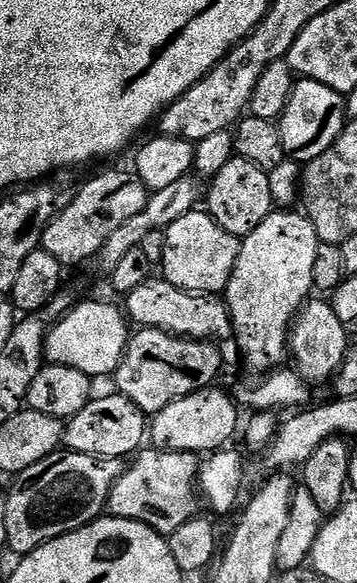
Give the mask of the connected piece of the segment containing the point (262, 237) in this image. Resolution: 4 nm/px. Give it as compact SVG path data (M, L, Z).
M273 210L257 230L242 237L237 266L227 283L225 303L231 316L233 340L239 343L239 352L243 360L255 374L266 374L278 369L279 364L289 356L289 329L295 323L300 308L312 299L314 284L314 262L321 245L313 222L299 210Z

